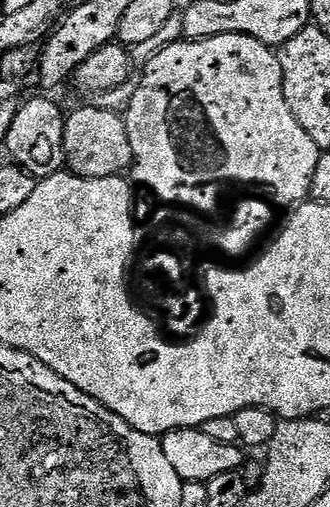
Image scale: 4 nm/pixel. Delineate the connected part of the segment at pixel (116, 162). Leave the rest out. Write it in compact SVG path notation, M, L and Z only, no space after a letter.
M78 108L66 117L64 126L64 150L66 168L84 178L108 178L121 176L134 160L130 145L130 130L125 119L109 108Z

